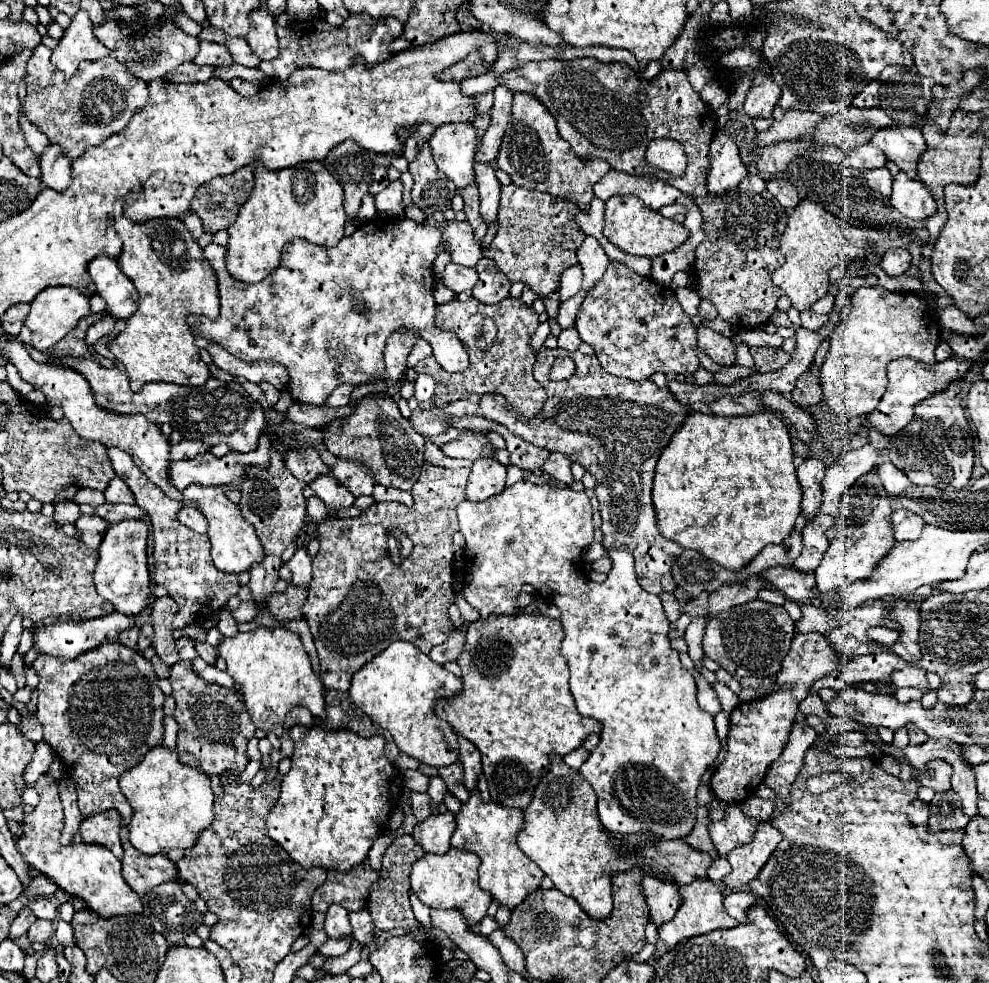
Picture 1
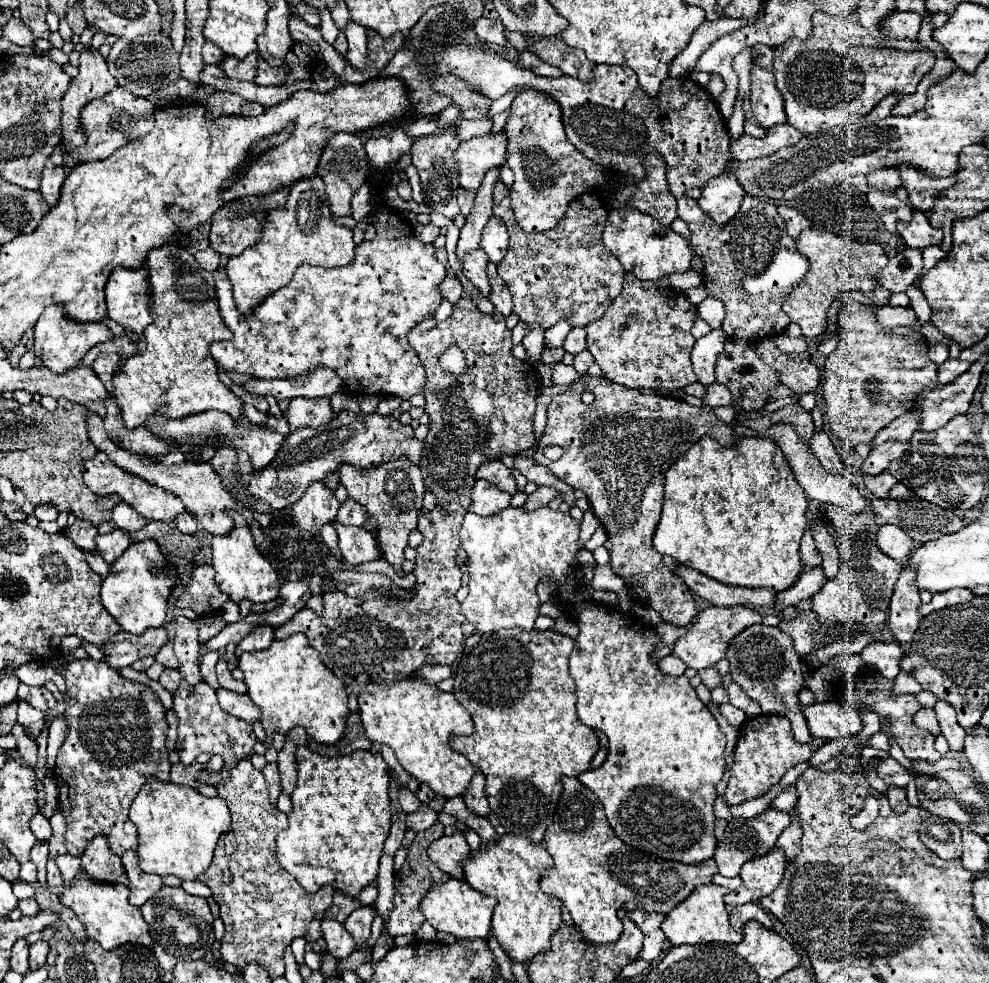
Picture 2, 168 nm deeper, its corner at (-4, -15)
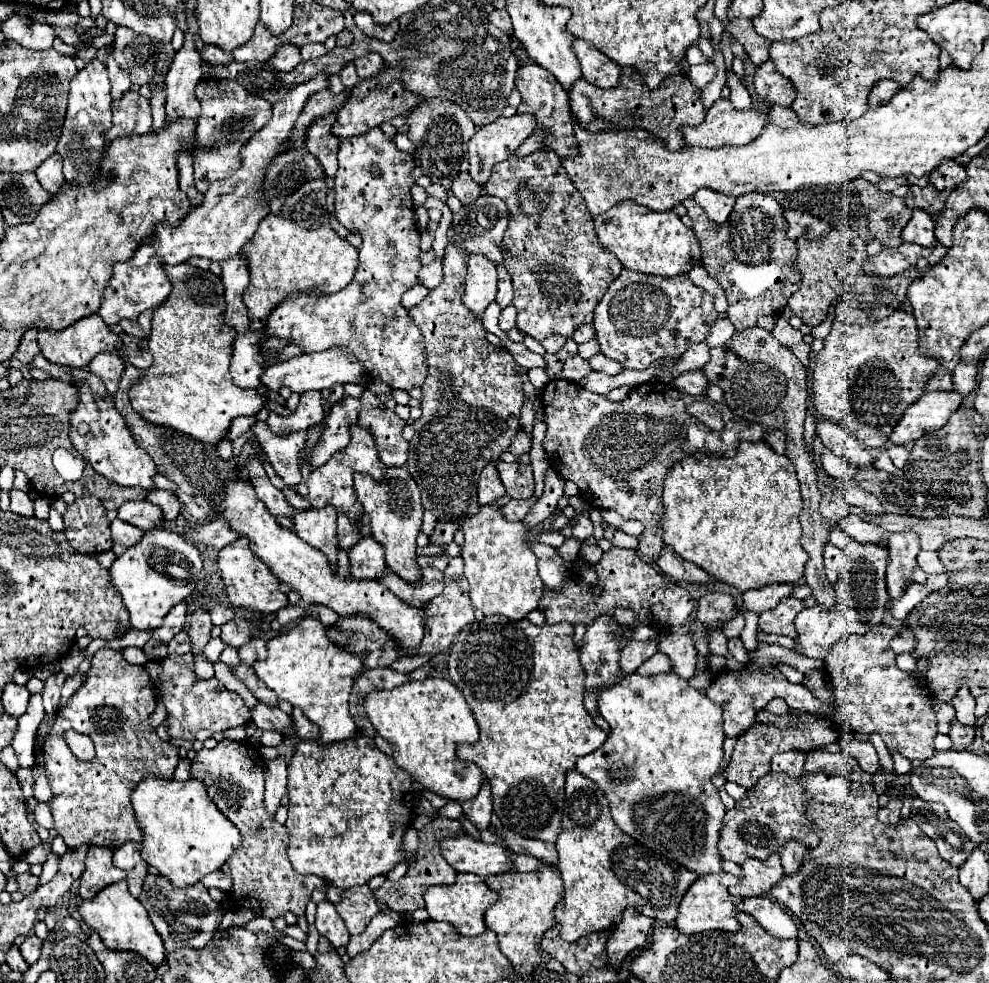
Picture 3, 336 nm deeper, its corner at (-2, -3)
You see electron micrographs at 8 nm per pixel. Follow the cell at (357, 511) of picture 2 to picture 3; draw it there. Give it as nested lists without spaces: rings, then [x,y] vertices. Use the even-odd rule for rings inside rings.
[[[345,512],[337,514],[337,540],[339,540],[339,548],[345,548],[345,550],[357,542],[355,524]]]

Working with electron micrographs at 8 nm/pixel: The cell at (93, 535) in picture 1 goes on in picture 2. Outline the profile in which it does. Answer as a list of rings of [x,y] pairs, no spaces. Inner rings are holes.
[[[117,528],[105,536],[97,536],[97,552],[107,564],[113,564],[131,546],[131,542],[131,534]]]

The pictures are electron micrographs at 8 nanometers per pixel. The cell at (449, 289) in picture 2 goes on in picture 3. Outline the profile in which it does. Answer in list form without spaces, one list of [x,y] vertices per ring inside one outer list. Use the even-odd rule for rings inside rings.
[[[435,258],[431,264],[421,268],[421,276],[419,276],[419,284],[427,286],[429,290],[439,286],[443,282],[443,258]]]

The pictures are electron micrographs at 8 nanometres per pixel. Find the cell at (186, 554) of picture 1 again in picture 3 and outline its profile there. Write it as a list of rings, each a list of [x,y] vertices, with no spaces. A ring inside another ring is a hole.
[[[69,368],[75,374],[75,378],[79,378],[77,388],[81,392],[79,406],[75,412],[71,412],[71,426],[69,426],[69,436],[75,450],[91,464],[91,468],[97,474],[105,476],[109,482],[121,486],[139,486],[151,492],[155,488],[153,476],[157,474],[157,466],[151,460],[151,456],[135,444],[123,416],[115,410],[111,394],[105,390],[101,380],[95,378],[89,370]]]

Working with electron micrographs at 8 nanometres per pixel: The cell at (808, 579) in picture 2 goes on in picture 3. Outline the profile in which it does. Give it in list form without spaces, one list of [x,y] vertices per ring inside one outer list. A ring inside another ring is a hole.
[[[769,584],[765,588],[757,588],[757,590],[747,590],[743,594],[743,610],[751,610],[751,612],[765,612],[771,610],[779,604],[779,600],[787,598],[793,594],[793,588],[799,584]]]

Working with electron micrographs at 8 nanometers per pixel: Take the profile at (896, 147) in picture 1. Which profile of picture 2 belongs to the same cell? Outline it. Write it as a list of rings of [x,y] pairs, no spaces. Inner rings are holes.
[[[901,166],[899,168],[903,188],[909,192],[909,200],[915,210],[929,212],[935,206],[935,198],[943,194],[943,190],[951,188],[955,184],[955,176],[951,178],[925,178],[919,176],[919,170]]]

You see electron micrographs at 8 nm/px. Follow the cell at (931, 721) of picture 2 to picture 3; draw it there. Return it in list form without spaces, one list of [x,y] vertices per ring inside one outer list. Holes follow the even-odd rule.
[[[935,704],[933,706],[933,712],[935,712],[935,718],[937,718],[937,728],[941,734],[947,734],[949,732],[949,724],[955,720],[955,708],[951,704]]]

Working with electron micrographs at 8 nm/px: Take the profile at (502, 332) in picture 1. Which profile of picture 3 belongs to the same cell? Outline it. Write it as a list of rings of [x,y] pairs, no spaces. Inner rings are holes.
[[[447,244],[445,252],[445,280],[433,288],[417,306],[409,308],[409,316],[419,326],[423,336],[423,348],[427,358],[429,374],[421,386],[421,410],[423,416],[413,422],[415,436],[409,442],[407,470],[417,480],[421,488],[421,500],[427,510],[431,510],[437,520],[461,520],[461,516],[471,516],[477,512],[477,480],[481,470],[501,452],[509,448],[513,438],[521,432],[521,408],[523,408],[523,382],[527,370],[517,364],[513,354],[503,346],[493,346],[485,340],[487,330],[473,312],[463,304],[465,294],[465,272],[467,272],[469,252],[457,244]]]

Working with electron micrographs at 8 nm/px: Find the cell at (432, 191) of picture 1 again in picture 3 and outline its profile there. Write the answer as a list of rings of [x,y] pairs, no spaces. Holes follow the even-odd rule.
[[[429,98],[423,100],[407,118],[409,124],[409,140],[415,144],[419,156],[421,156],[421,170],[425,176],[431,178],[431,182],[437,182],[449,192],[453,178],[457,176],[459,168],[467,168],[467,150],[465,144],[469,136],[473,136],[475,124],[467,116],[465,110],[461,110],[451,100],[437,100]]]

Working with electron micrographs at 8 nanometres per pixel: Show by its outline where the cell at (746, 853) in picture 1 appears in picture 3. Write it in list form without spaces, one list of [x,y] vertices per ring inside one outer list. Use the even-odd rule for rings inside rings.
[[[777,852],[773,856],[769,856],[767,860],[749,858],[741,864],[741,868],[743,868],[743,876],[741,876],[739,884],[729,888],[729,892],[739,898],[763,896],[783,876],[781,856]]]

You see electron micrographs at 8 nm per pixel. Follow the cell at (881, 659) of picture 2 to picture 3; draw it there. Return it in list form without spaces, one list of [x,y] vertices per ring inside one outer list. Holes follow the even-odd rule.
[[[907,628],[899,630],[899,634],[891,640],[891,650],[893,650],[893,654],[911,652],[913,648],[915,648],[915,636],[913,636]]]

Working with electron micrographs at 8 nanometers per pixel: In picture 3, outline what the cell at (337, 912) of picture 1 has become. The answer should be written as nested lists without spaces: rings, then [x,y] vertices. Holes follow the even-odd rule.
[[[323,900],[317,904],[317,914],[315,914],[315,928],[319,930],[321,936],[325,936],[333,948],[347,946],[349,942],[349,932],[345,928],[345,922],[335,910],[335,904],[329,900]]]

